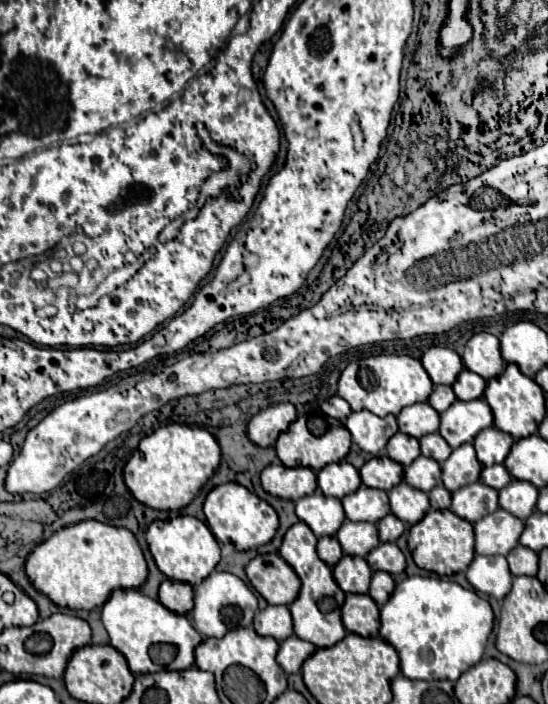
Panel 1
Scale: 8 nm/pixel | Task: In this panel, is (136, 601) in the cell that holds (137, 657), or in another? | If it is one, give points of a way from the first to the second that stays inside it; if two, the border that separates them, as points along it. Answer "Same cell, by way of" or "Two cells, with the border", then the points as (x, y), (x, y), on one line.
Same cell, by way of (146, 641)

